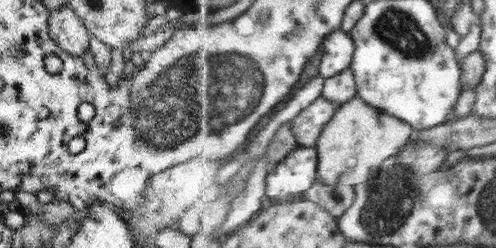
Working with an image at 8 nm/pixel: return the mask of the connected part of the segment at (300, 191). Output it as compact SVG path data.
M298 146L266 177L266 194L270 203L285 204L301 200L318 184L317 147Z

